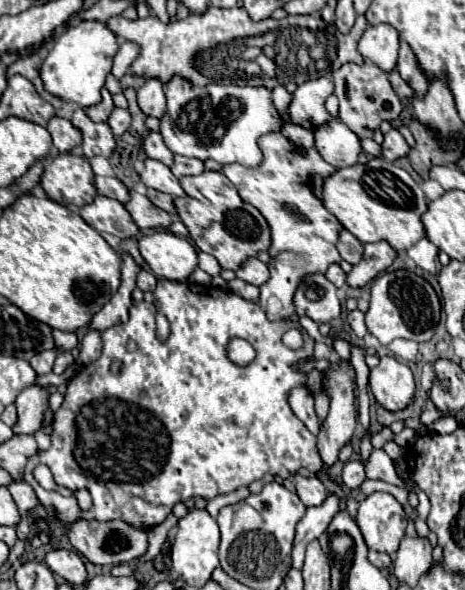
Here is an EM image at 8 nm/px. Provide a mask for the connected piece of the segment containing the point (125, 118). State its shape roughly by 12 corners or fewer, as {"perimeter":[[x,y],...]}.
{"perimeter":[[115,108],[107,124],[115,136],[131,126],[129,110]]}

